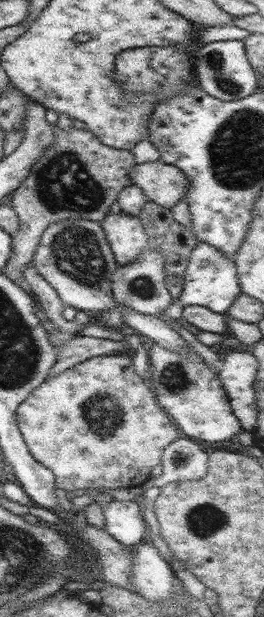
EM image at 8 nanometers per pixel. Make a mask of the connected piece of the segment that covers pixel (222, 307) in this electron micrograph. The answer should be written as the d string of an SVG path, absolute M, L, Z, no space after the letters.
M200 242L192 251L184 274L184 289L180 292L179 299L182 305L204 306L216 313L226 315L226 311L232 302L236 301L242 289L236 275L237 267L234 259L224 258L224 255L217 250L216 247L212 248Z

